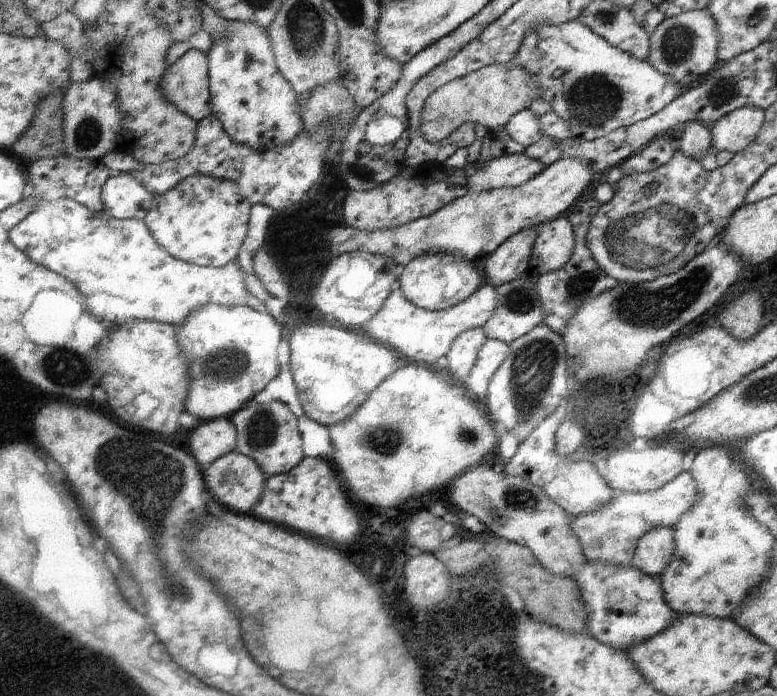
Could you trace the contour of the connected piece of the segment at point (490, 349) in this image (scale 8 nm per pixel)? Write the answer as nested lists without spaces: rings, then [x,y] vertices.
[[[488,340],[480,348],[478,358],[474,363],[472,372],[464,380],[466,386],[472,394],[482,403],[486,402],[487,388],[494,372],[508,358],[510,346],[499,340]]]

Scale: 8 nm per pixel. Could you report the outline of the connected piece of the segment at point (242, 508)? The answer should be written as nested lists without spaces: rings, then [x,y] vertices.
[[[232,451],[220,456],[212,464],[202,467],[202,473],[207,490],[213,495],[216,502],[230,508],[232,512],[242,512],[251,515],[254,504],[262,496],[262,490],[266,488],[266,478],[262,469],[248,455]]]

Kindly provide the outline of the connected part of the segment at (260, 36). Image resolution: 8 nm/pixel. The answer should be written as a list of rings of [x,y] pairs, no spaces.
[[[230,21],[222,34],[211,40],[206,56],[208,58],[209,85],[213,112],[224,127],[226,136],[236,144],[243,144],[257,151],[267,151],[292,142],[303,129],[301,103],[292,84],[282,76],[276,66],[275,56],[268,33],[256,24]]]

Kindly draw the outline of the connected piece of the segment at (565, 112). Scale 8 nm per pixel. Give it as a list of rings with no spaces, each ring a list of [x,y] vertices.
[[[578,19],[562,24],[538,24],[530,28],[519,46],[516,58],[530,74],[538,76],[538,98],[546,100],[560,120],[566,120],[571,142],[574,143],[596,140],[618,128],[628,128],[650,118],[683,92],[678,84],[674,84],[674,80],[656,72],[649,60],[638,60],[626,52],[620,52]]]

